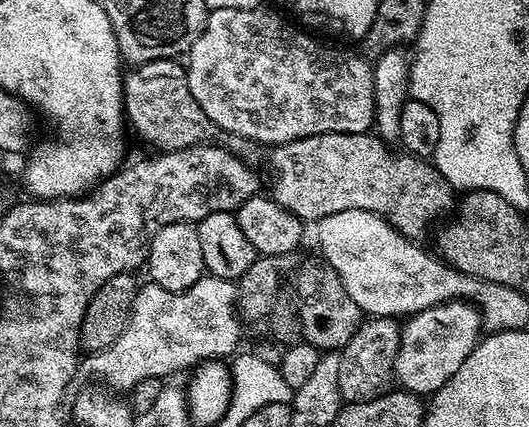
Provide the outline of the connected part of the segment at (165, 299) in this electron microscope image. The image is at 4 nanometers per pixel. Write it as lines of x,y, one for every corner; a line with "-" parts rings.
204,276
197,280
197,284
182,290
180,294
169,292
154,284
146,285
140,285
136,289
131,319
125,332
121,332
121,336
117,336
117,340
109,348
82,359
82,369
87,369
91,374
99,374
100,380
104,382
100,383
104,387
115,392
123,392
119,390
130,392
138,381
150,377
163,380
167,378
166,374
175,374
186,366
195,368
208,359
223,360
236,353
235,345
239,342
241,319
235,309
237,286
234,281

